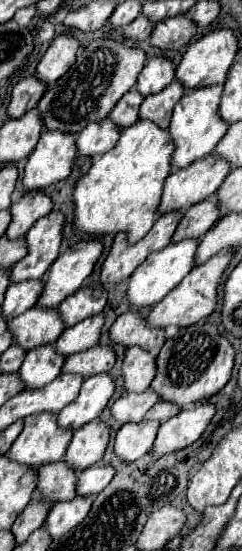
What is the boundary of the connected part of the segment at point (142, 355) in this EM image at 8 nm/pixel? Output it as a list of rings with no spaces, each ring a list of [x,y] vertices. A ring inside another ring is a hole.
[[[138,347],[126,349],[122,363],[122,379],[122,389],[126,393],[146,391],[150,387],[150,381],[154,379],[154,355]]]

